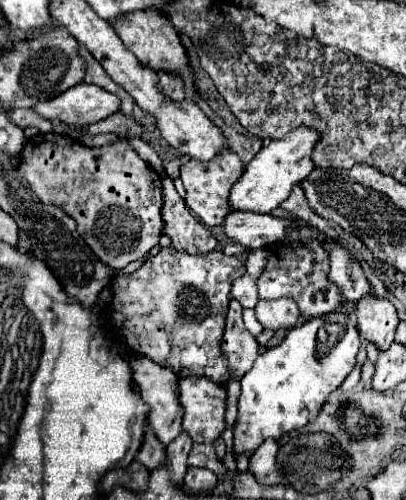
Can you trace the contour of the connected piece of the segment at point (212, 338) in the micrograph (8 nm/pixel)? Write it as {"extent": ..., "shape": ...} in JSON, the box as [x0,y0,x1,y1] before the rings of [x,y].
{"extent":[108,246,244,384],"shape":[[[172,246],[162,248],[158,256],[144,262],[136,272],[112,280],[108,320],[132,352],[170,368],[178,378],[200,376],[224,384],[228,362],[220,354],[220,340],[232,282],[244,272],[244,262],[238,256],[226,256],[222,250],[192,256]]]}

